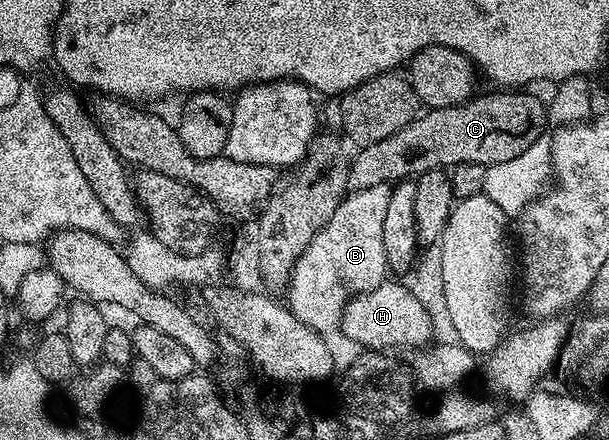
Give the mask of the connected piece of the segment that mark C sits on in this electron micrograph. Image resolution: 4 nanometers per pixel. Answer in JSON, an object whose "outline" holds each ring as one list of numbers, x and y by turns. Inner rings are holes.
{"outline":[[494,90,491,96,479,95,455,108,423,111,408,126,396,130,396,134,359,151,362,153,349,165,349,191,406,182,426,171,453,169,455,164,500,165,520,158,539,143,537,140,548,125,547,105,526,92,529,91]]}

